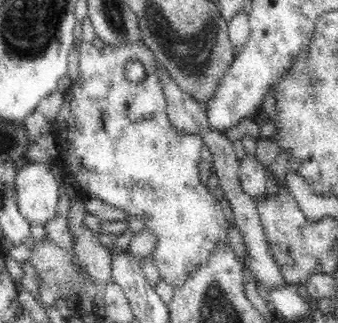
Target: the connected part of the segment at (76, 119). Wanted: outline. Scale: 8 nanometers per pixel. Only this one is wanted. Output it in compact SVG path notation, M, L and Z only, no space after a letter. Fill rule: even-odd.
M144 40L122 42L120 45L105 44L102 50L90 42L81 43L79 75L64 92L64 104L54 120L54 136L61 166L69 169L69 176L75 178L88 196L144 220L142 231L148 231L156 237L156 246L148 256L154 260L159 278L174 289L179 289L196 270L211 262L211 256L219 251L220 246L230 246L227 235L230 225L220 200L202 181L199 162L202 160L201 150L205 146L203 136L184 135L173 130L169 122L164 89L166 74L168 72ZM129 61L144 65L146 76L140 84L132 84L124 76L124 67Z

